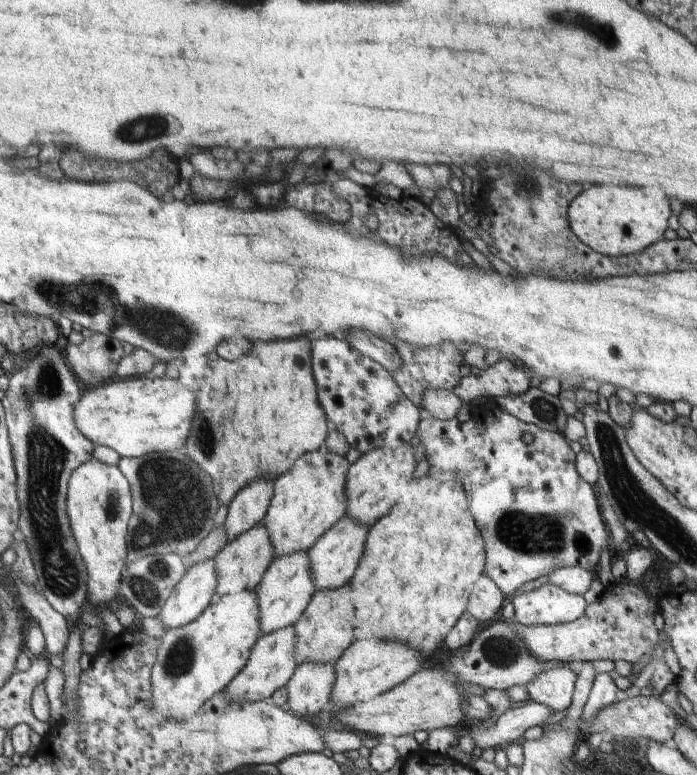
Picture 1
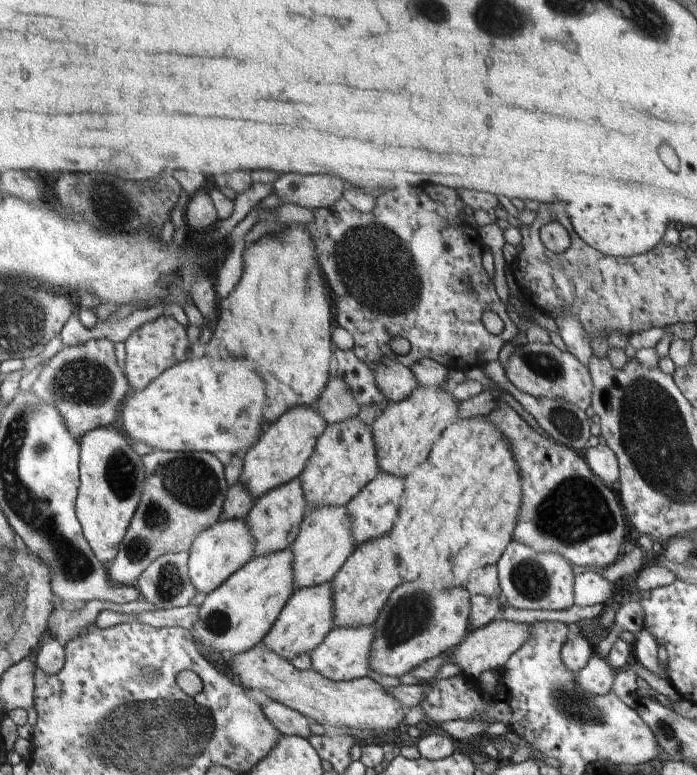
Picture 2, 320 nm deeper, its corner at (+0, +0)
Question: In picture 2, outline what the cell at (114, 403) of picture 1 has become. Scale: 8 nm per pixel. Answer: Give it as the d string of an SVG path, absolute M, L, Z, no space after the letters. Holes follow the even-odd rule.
M192 357L175 364L141 391L131 391L122 406L118 423L133 442L143 442L156 451L202 451L215 454L247 452L258 442L264 432L266 394L264 382L254 370L238 364L236 360L224 358Z

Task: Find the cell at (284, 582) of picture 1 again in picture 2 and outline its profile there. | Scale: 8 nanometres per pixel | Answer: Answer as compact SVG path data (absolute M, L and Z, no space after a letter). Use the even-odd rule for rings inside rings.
M347 505L308 508L301 522L300 534L290 547L296 588L316 587L317 584L332 581L357 545Z

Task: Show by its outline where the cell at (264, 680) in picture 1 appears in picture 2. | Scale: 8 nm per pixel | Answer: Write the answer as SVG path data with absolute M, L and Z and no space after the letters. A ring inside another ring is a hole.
M332 581L317 584L316 587L297 589L289 602L285 604L284 610L278 615L277 622L273 624L272 630L265 636L262 643L290 662L295 656L310 653L336 624L334 599L336 597L333 593Z

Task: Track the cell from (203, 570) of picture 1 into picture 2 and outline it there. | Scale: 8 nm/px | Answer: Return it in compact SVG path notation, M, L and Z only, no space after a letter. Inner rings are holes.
M246 517L222 519L202 531L189 550L189 577L197 592L209 594L216 591L225 580L248 564L255 554L257 542Z

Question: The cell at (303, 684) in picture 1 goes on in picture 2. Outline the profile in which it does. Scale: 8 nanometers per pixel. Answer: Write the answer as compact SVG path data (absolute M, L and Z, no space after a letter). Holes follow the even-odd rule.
M370 623L361 627L332 628L325 639L310 652L312 669L335 681L351 681L366 677L371 670L369 660L372 659L375 626L376 624Z

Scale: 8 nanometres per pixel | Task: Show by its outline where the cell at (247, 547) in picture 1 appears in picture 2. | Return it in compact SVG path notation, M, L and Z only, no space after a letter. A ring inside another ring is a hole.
M300 476L289 480L281 487L273 488L268 494L258 497L246 516L247 523L257 542L254 557L270 555L273 552L290 548L300 534L301 522L307 514L308 508L308 500L305 497L305 489Z

